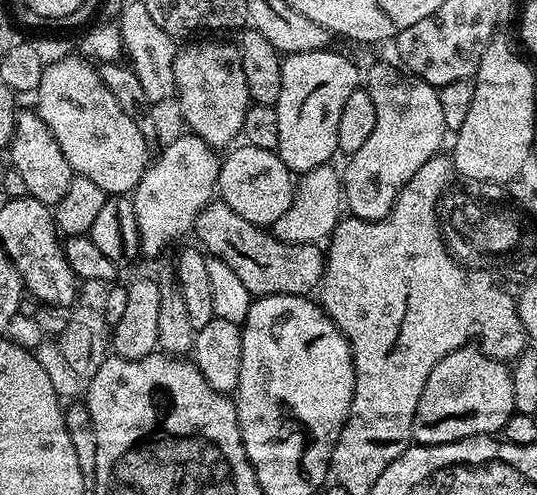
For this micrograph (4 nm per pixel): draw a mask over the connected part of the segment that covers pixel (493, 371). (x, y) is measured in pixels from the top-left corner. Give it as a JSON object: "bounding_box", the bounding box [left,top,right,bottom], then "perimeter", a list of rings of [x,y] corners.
{"bounding_box":[414,344,515,447],"perimeter":[[[469,344],[444,355],[432,367],[432,375],[424,383],[424,395],[416,403],[414,441],[422,447],[445,447],[453,441],[498,435],[515,411],[510,369]]]}

